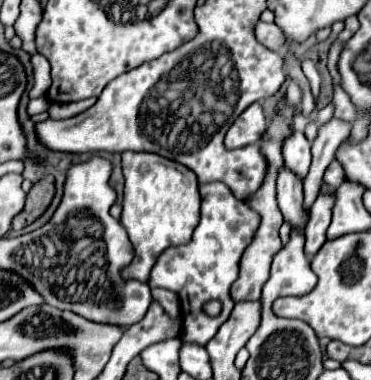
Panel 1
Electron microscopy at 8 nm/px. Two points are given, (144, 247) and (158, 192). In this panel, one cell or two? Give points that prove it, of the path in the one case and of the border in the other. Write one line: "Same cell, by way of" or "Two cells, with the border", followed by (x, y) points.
Same cell, by way of (154, 238)

